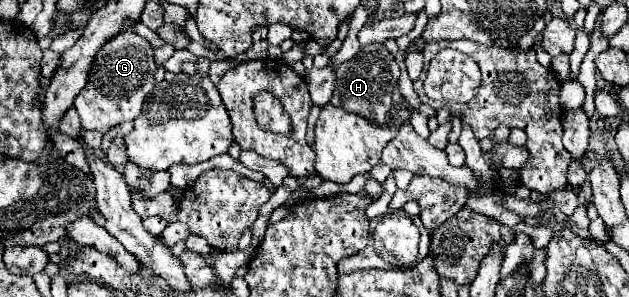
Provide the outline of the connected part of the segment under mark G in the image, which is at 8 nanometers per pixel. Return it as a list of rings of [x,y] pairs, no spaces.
[[[125,23],[121,33],[97,51],[97,59],[93,59],[93,67],[89,69],[89,83],[73,103],[81,117],[83,129],[105,133],[123,121],[135,121],[143,113],[145,97],[155,85],[153,75],[157,71],[157,63],[153,51],[153,45],[135,33],[135,23]]]

